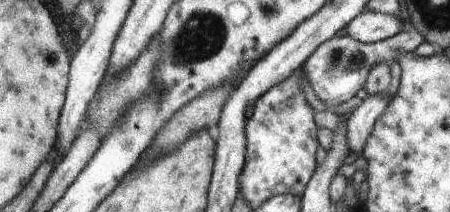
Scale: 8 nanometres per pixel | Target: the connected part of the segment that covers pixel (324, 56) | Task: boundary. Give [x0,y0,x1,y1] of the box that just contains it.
[302,27,425,107]

